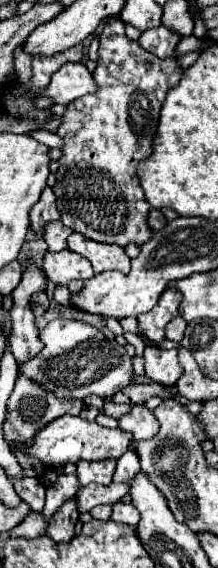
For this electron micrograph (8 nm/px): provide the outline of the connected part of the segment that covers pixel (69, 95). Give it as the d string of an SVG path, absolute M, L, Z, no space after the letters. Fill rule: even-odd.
M64 63L50 79L50 85L42 89L42 97L54 99L54 103L68 105L82 95L94 93L96 83L84 63Z

